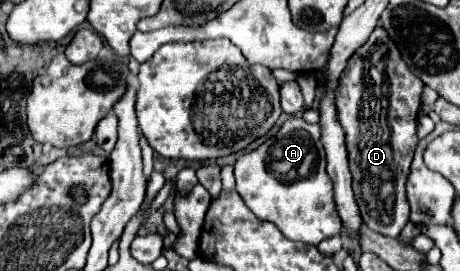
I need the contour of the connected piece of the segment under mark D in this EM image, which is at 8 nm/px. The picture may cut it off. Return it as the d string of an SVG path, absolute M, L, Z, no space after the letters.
M376 27L364 47L352 55L336 89L338 119L346 133L352 189L360 215L370 229L386 237L398 237L410 215L404 185L418 143L416 117L422 87L424 83L402 61L388 33Z

